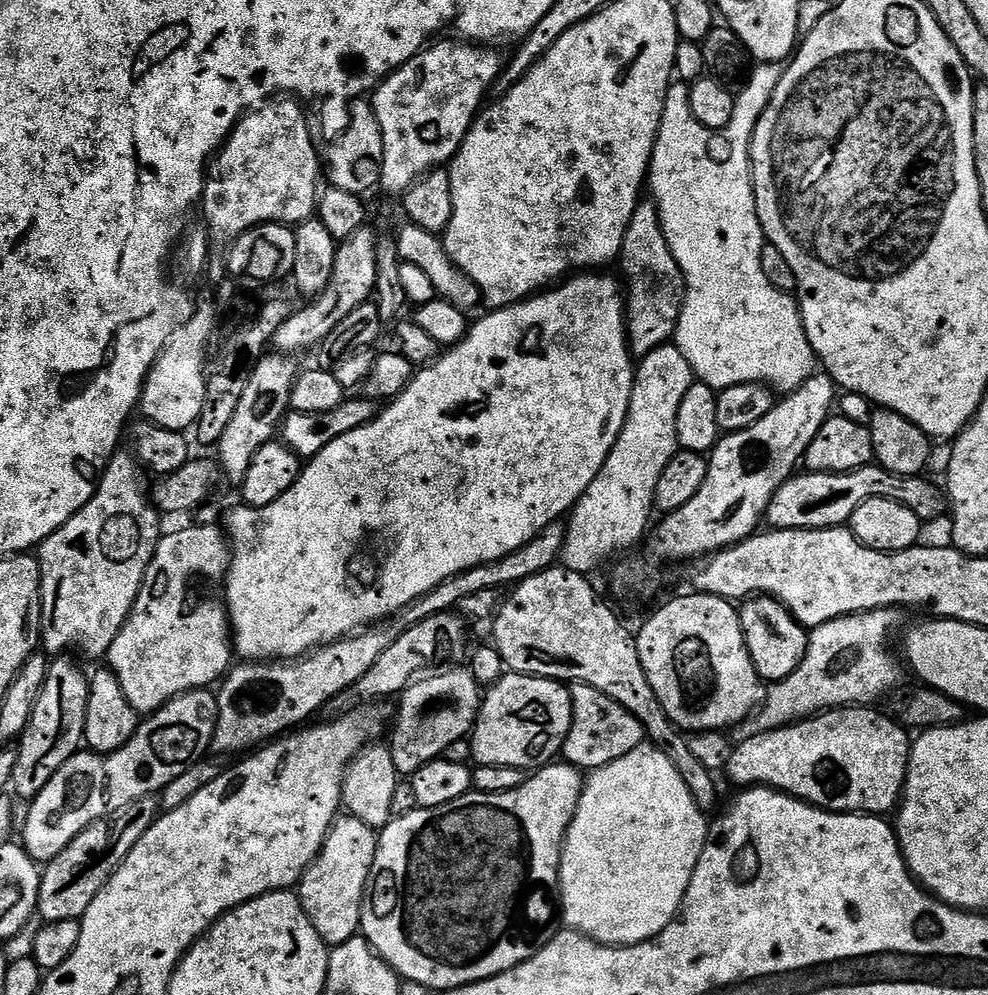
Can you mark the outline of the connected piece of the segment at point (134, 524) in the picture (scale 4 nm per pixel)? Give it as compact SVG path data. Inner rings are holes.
M124 450L117 451L112 461L106 466L106 470L100 475L100 482L96 485L96 492L90 498L90 502L86 502L86 506L82 506L82 510L78 510L78 514L74 514L74 518L70 518L70 522L66 522L58 530L54 530L54 534L50 534L50 538L46 538L44 543L39 545L40 597L44 599L42 602L42 648L45 653L64 654L72 650L68 648L77 648L84 656L107 657L114 638L118 638L122 626L128 621L128 616L132 613L133 606L136 605L144 575L154 558L156 547L160 545L162 535L162 529L160 529L161 513L156 511L156 506L152 503L146 488L140 485L144 480L144 476L146 477L145 469L135 455L128 453L127 456Z

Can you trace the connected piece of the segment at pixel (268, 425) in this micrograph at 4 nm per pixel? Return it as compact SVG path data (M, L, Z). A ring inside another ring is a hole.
M265 354L262 357L250 374L250 382L246 382L242 398L238 398L233 420L214 445L223 479L229 480L233 486L243 484L246 470L250 470L250 462L254 462L254 454L258 454L258 450L262 450L262 446L271 440L277 439L280 425L290 411L292 387L298 375L298 367L292 360L295 359L288 354Z

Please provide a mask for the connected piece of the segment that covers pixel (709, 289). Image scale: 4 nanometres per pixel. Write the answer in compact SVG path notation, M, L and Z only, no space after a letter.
M763 62L755 65L756 69L751 69L752 77L748 80L748 85L736 96L736 109L734 110L734 118L730 118L730 122L722 130L715 132L706 126L702 126L702 122L698 122L698 118L694 118L694 114L690 110L690 98L688 97L689 85L684 82L673 82L668 87L666 94L666 106L662 110L662 122L658 130L658 138L656 145L652 151L652 163L650 165L650 188L652 184L651 203L656 206L656 213L662 222L662 230L666 234L666 242L670 246L670 250L674 254L674 258L680 267L680 274L684 278L684 286L682 289L682 303L680 305L680 317L676 323L676 335L674 343L676 348L682 354L682 358L686 358L686 362L690 362L690 370L693 377L699 383L708 384L711 388L721 389L730 386L738 386L739 384L758 384L761 383L780 394L793 392L795 388L800 388L810 379L817 371L818 361L814 350L810 346L810 342L806 338L806 330L804 323L800 317L800 306L795 295L778 290L774 286L770 286L770 282L766 278L766 274L762 274L762 250L765 246L764 231L760 225L760 219L756 213L756 195L752 189L752 154L750 145L752 143L752 135L758 126L758 122L762 118L762 114L766 110L766 106L770 102L770 98L774 94L774 90L778 86L778 82L782 78L784 68L780 64L765 64Z

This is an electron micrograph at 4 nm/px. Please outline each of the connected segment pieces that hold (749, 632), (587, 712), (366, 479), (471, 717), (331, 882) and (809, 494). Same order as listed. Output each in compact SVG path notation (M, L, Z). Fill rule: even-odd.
M753 595L739 605L738 611L744 641L761 681L785 680L794 674L808 649L809 633L806 629L783 608L779 600L773 600L770 596Z
M579 682L573 683L568 693L572 699L572 725L562 749L563 759L567 763L581 770L595 770L630 754L630 750L645 743L642 722L638 722L630 710L614 702L614 698L594 690L594 686Z
M576 274L563 282L557 283L555 286L549 287L547 290L541 290L529 296L527 300L520 300L517 304L507 304L505 308L485 311L485 316L477 324L475 321L469 327L464 339L459 340L457 344L451 345L445 351L448 352L445 356L443 353L439 358L433 360L430 366L421 367L413 375L412 381L396 395L396 399L385 403L382 410L377 411L371 424L366 424L358 430L350 430L350 434L342 434L342 438L334 438L334 442L330 442L330 446L326 446L326 450L322 450L316 456L311 457L301 467L298 482L294 482L294 486L290 486L290 490L286 490L286 494L282 494L282 498L270 502L270 506L262 506L261 508L239 506L240 508L234 509L229 514L228 524L226 523L226 535L230 541L230 559L224 594L228 601L228 623L230 625L234 652L241 661L287 662L293 660L296 656L308 655L313 648L330 644L334 640L342 640L345 636L351 636L367 629L369 626L375 625L377 622L383 622L403 612L415 600L422 599L427 592L432 592L442 582L454 578L459 572L465 572L479 564L489 564L495 560L506 558L506 554L526 546L526 542L533 540L546 526L557 523L565 514L571 513L572 507L576 505L580 495L588 489L590 482L594 482L598 470L602 470L602 466L606 462L606 458L610 454L610 450L626 422L626 414L630 406L630 394L632 393L634 357L628 346L628 334L626 331L626 296L622 291L621 281L617 277L616 281L612 276L600 275L604 274Z
M448 666L443 670L433 671L423 678L408 685L399 697L400 709L396 712L396 725L392 728L390 747L396 771L401 774L417 772L426 762L439 760L450 742L467 737L476 727L476 717L480 714L482 688L471 671L464 666Z
M347 814L337 815L316 861L304 871L304 877L299 882L300 905L314 930L318 930L329 946L346 942L360 932L364 891L374 866L377 839L377 829L366 826L366 822Z
M873 462L853 472L810 472L793 475L776 491L766 511L773 529L781 528L839 528L851 521L854 510L870 498L890 498L910 506L921 522L936 520L946 512L946 496L920 476L903 476L888 472Z

